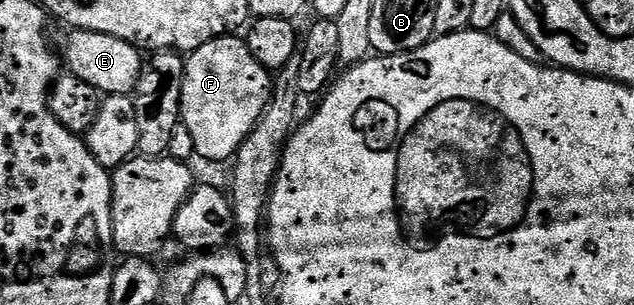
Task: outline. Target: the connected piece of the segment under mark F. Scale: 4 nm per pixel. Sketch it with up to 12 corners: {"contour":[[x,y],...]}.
{"contour":[[240,35],[188,53],[181,123],[232,161],[273,95]]}

